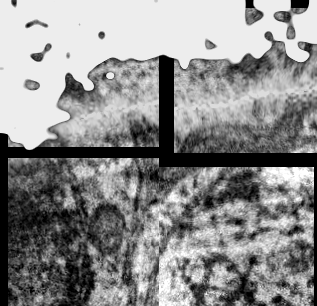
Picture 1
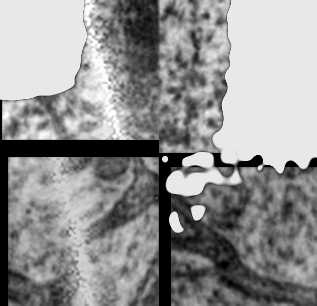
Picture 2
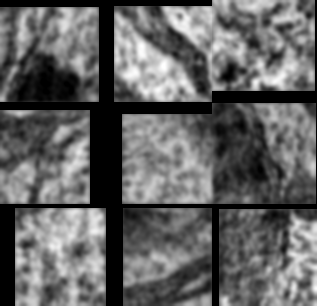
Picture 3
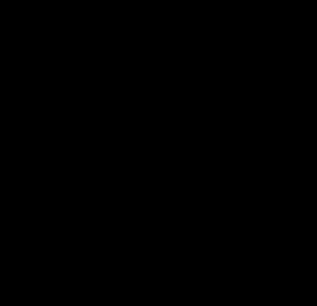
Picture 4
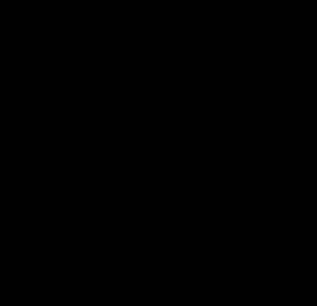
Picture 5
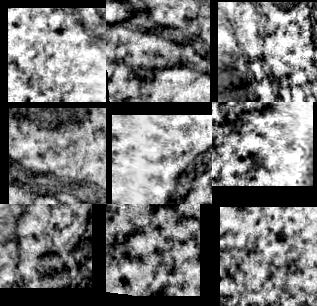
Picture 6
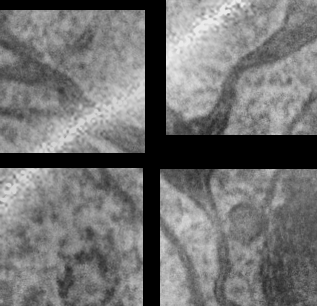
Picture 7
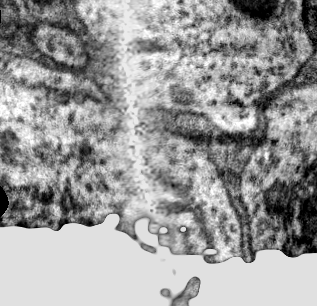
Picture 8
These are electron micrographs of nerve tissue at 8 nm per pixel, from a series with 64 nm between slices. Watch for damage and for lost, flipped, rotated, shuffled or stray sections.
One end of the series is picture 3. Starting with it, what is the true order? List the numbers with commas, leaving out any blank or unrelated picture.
3, 6, 1, 7, 2, 8

